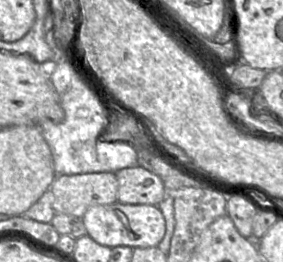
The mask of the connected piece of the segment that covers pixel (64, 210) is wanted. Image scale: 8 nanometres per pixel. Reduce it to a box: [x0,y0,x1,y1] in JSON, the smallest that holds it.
[50,172,118,218]

